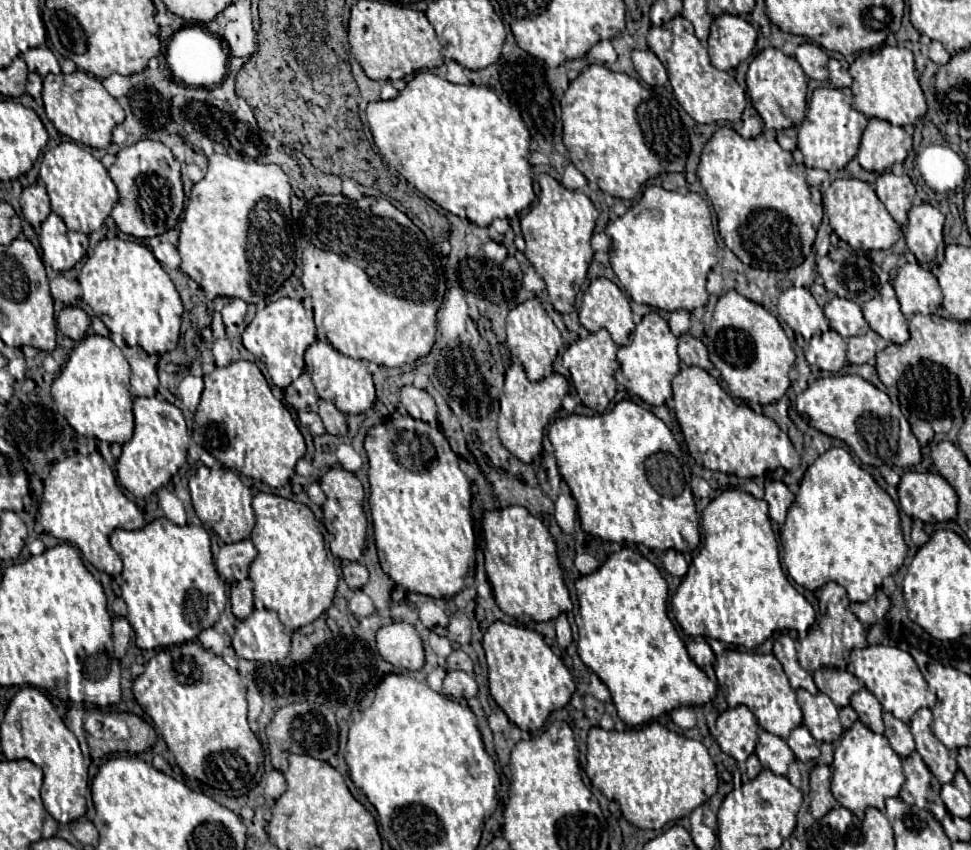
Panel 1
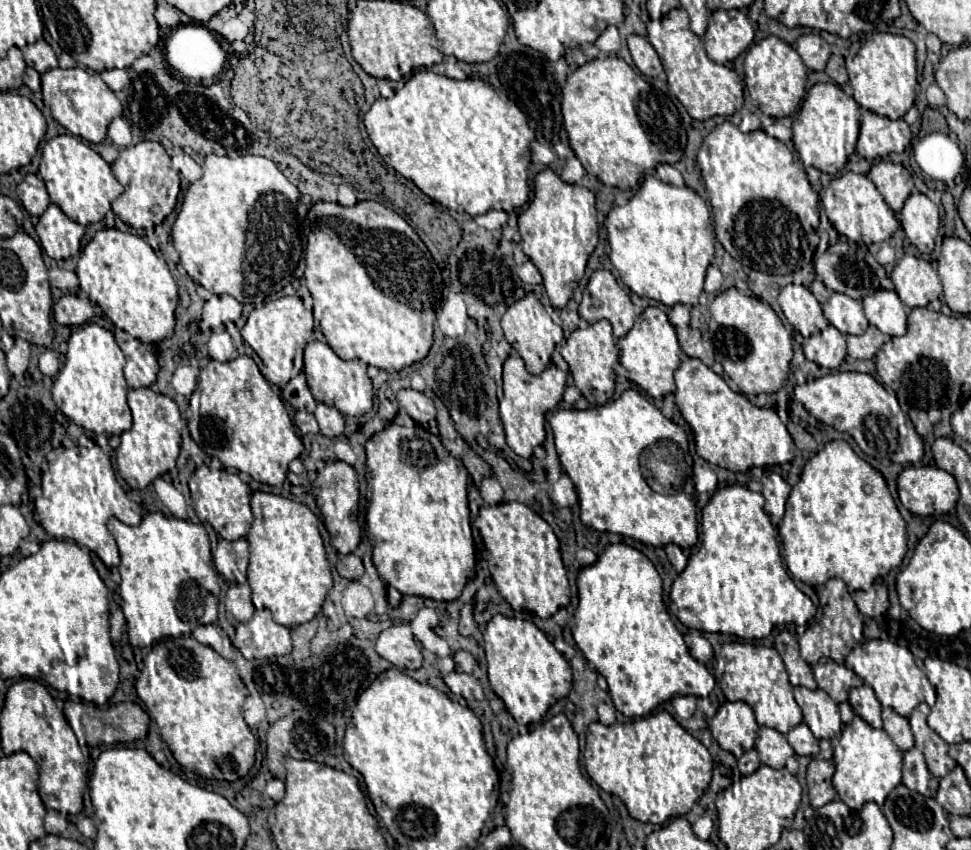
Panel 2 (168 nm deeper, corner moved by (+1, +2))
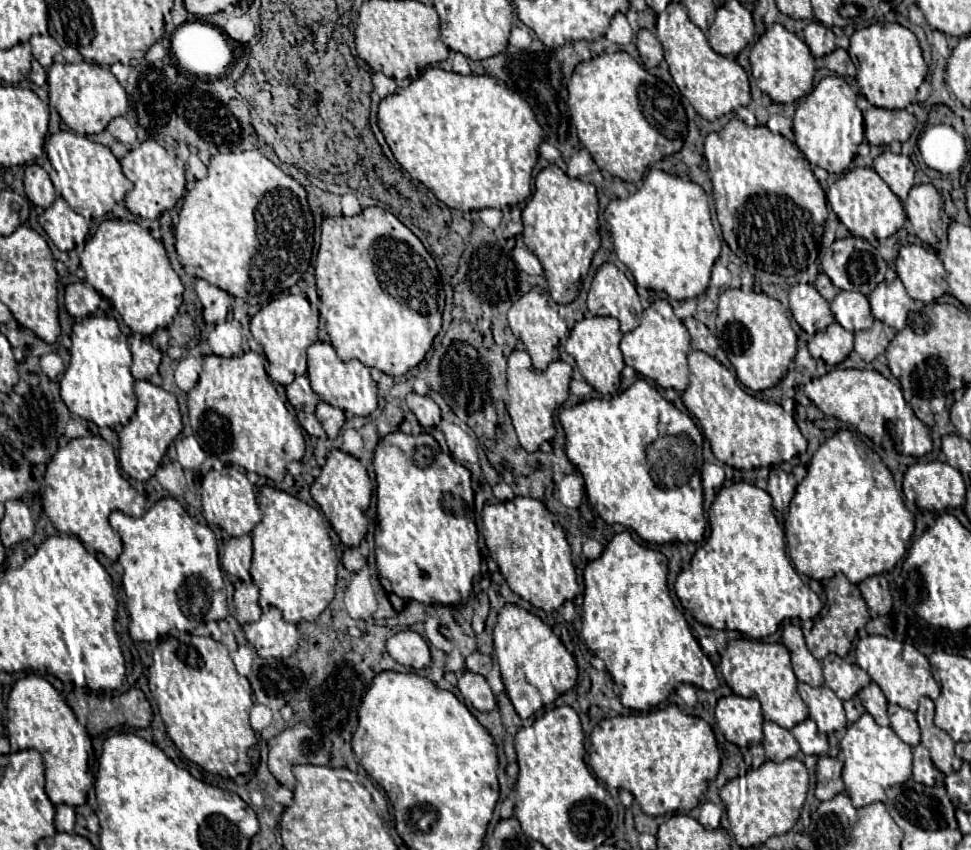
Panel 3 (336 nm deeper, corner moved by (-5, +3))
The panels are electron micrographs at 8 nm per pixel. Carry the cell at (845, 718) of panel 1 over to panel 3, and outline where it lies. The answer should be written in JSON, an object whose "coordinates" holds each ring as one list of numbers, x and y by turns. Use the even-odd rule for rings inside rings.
{"coordinates":[[848,699,844,701,844,709,846,709,846,717,850,723,854,723,862,713,864,713,864,707,856,701,856,699]]}

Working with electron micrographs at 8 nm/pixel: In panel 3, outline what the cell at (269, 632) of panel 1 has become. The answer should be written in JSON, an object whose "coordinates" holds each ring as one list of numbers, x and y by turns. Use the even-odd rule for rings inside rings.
{"coordinates":[[270,607,254,623,244,625,246,639,256,647,260,657,290,657,298,649,298,629,294,623,284,621,276,607]]}

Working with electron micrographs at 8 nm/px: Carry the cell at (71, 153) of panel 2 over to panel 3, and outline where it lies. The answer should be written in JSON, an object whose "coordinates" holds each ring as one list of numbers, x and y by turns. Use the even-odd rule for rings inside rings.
{"coordinates":[[60,131,46,141,46,153,53,167,49,176,56,193,86,219,108,215,132,187,112,151,96,141,90,141,88,136,76,135,74,131]]}

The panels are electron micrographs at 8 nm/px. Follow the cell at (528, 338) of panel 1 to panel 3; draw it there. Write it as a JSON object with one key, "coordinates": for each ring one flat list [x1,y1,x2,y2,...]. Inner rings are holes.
{"coordinates":[[532,287,516,303,512,303,512,307,508,311,508,323,510,323,512,333,524,343,526,351,532,357,532,365,536,369,546,369,548,367,548,363,552,361,552,353,558,347,560,339,564,335,568,335,566,323,558,317,558,313,554,309,550,309,548,293,544,289,540,289,540,287]]}

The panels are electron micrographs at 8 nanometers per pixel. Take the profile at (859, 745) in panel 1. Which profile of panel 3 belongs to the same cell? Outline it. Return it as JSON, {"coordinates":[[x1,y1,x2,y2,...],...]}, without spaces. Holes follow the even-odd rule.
{"coordinates":[[868,713,848,727,840,747,844,753,842,781,854,807,866,807,874,801,884,803,886,791,904,783,912,775,912,747,906,745,890,727,880,727]]}

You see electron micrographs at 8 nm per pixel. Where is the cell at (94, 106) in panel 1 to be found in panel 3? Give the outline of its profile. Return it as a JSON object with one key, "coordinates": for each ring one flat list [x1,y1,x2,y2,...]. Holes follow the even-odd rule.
{"coordinates":[[54,63,48,69,49,104,56,107,62,121,80,135,96,135,106,129,106,125,120,115,126,115,128,97,124,87,116,77,96,63]]}

